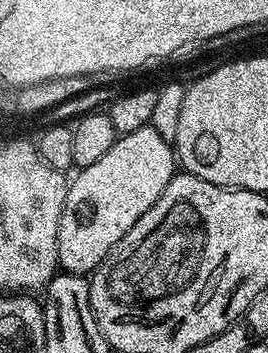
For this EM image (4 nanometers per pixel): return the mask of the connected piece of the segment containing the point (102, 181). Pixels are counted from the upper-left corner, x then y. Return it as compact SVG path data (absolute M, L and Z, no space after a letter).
M145 125L115 138L102 157L77 173L75 179L69 180L58 222L58 266L63 272L86 277L100 266L102 258L114 248L116 241L120 241L120 237L124 237L124 233L132 229L132 225L140 221L143 213L162 196L176 174L176 155L159 131Z

